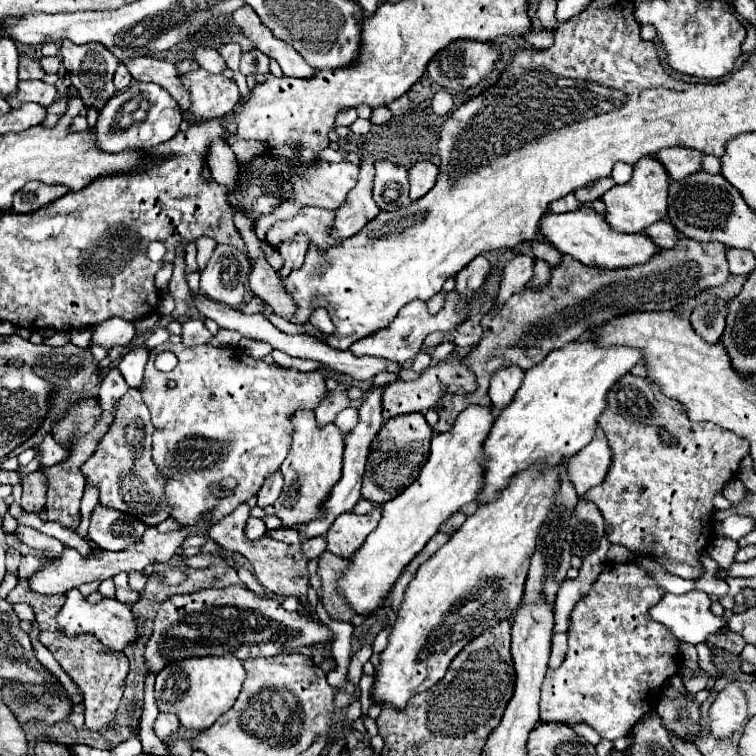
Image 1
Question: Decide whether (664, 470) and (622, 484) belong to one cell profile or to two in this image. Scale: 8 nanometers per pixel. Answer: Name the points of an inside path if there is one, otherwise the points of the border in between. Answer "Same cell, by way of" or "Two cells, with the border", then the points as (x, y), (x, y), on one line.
Same cell, by way of (641, 466), (637, 481)

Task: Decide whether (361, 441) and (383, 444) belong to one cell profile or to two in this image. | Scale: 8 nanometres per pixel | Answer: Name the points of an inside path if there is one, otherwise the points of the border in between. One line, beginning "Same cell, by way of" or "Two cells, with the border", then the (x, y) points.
Two cells, with the border (361, 497), (363, 475), (365, 474), (368, 456), (370, 455), (370, 446), (372, 446), (374, 438), (382, 429), (383, 423), (386, 422)

